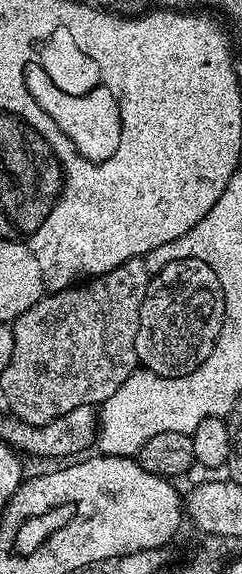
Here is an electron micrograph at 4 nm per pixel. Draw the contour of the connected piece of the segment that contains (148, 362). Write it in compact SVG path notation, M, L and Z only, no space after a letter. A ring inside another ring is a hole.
M193 258L177 260L164 266L164 270L153 273L151 282L146 287L146 297L140 306L140 326L136 334L139 365L145 371L161 376L187 376L206 361L208 354L212 354L225 317L224 290L212 266L208 266L203 260Z

